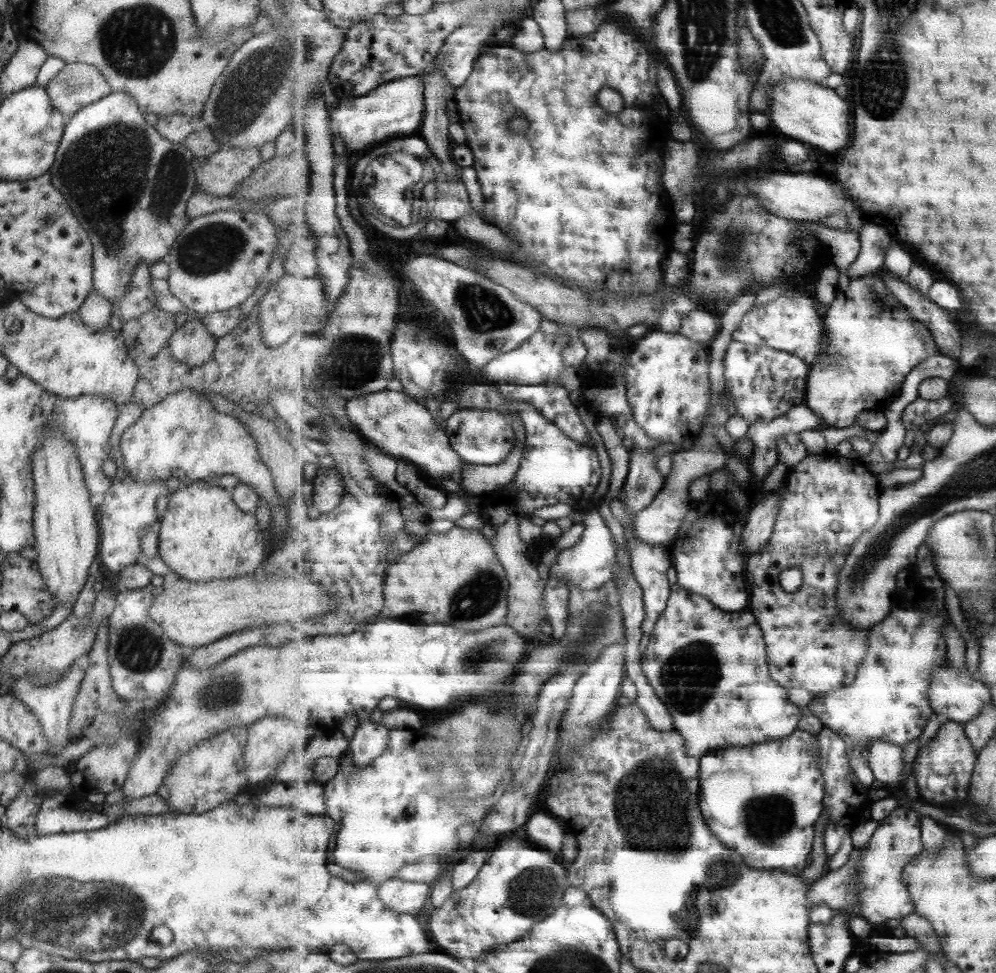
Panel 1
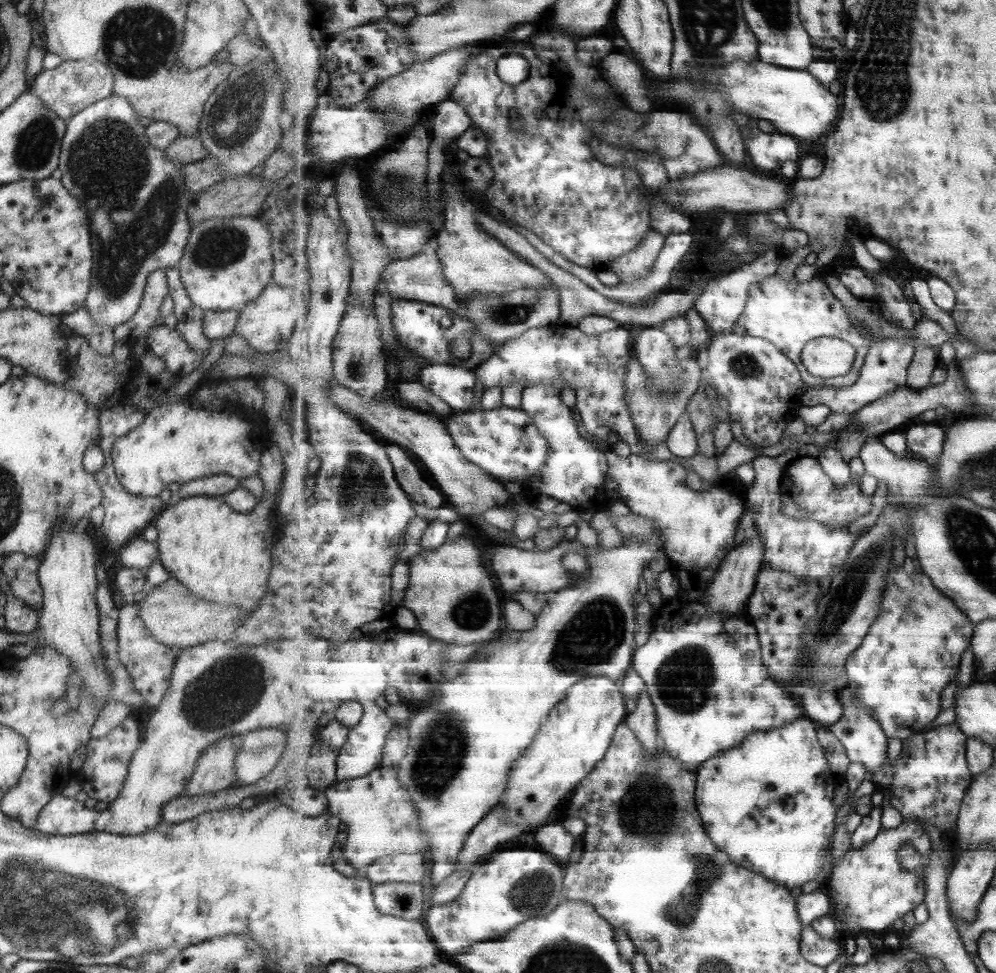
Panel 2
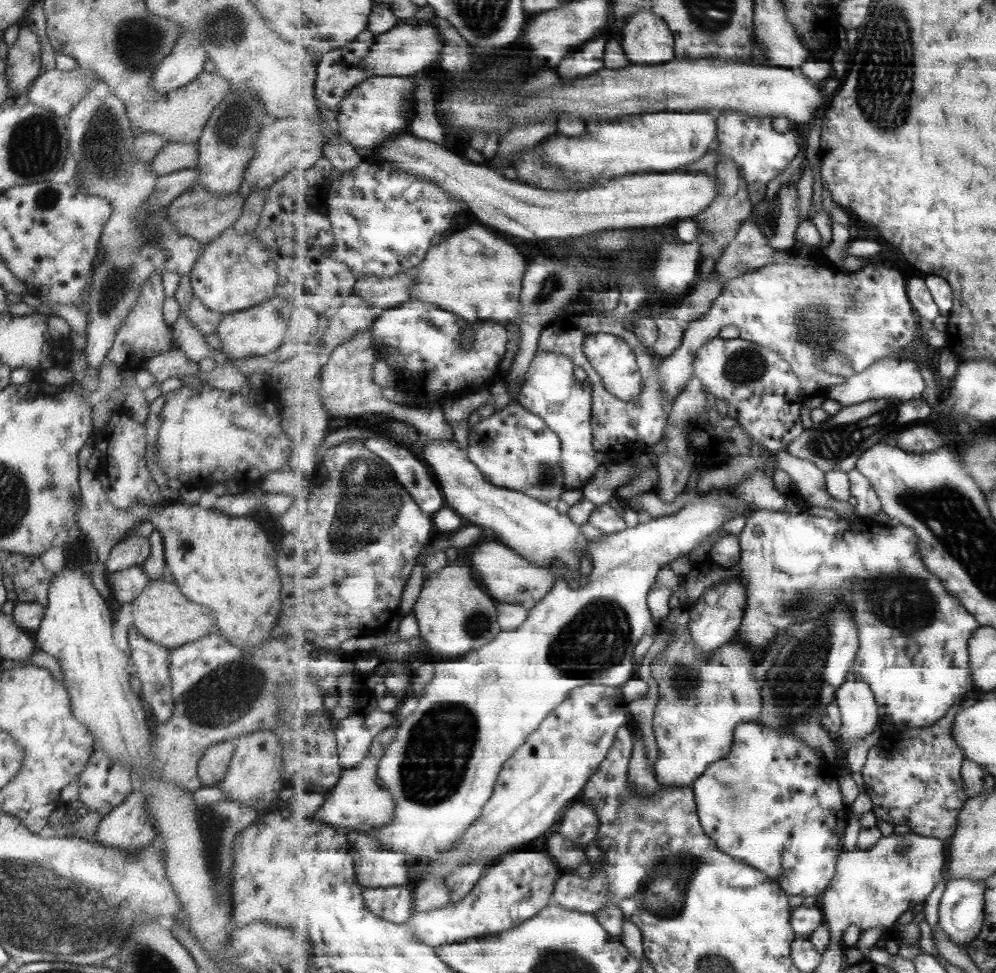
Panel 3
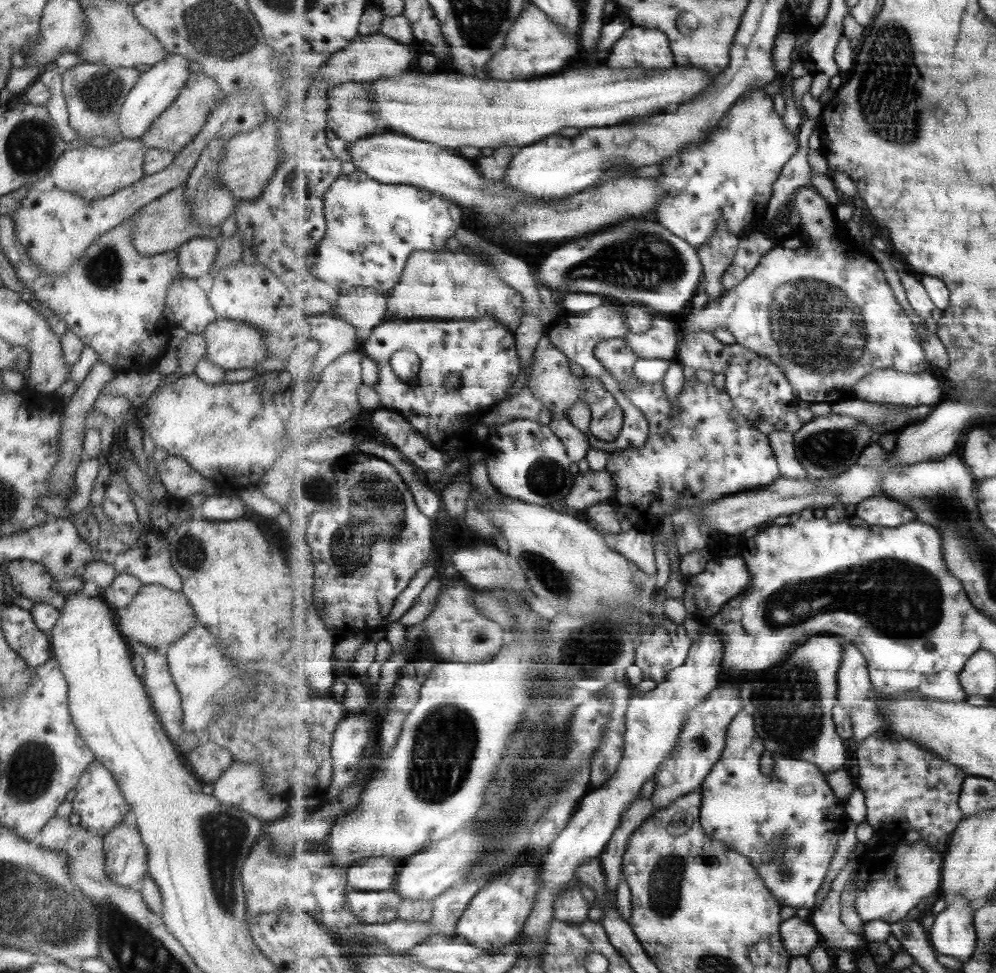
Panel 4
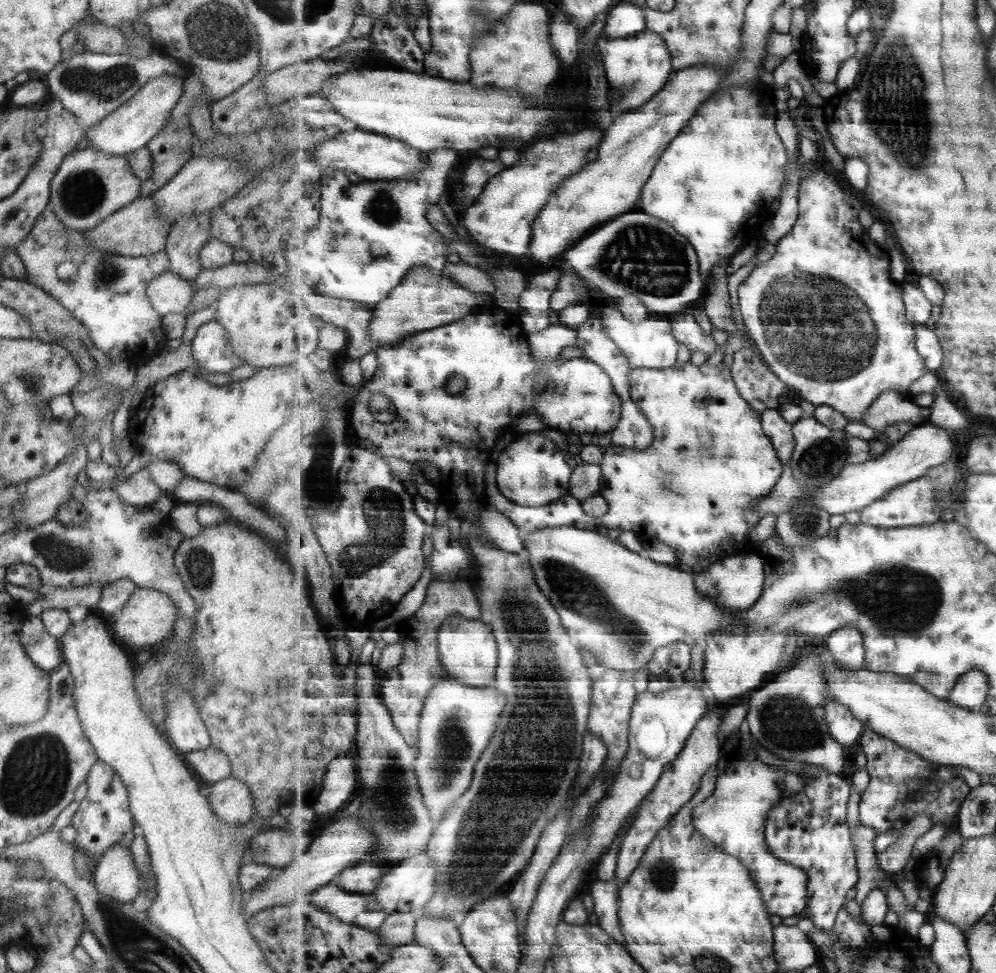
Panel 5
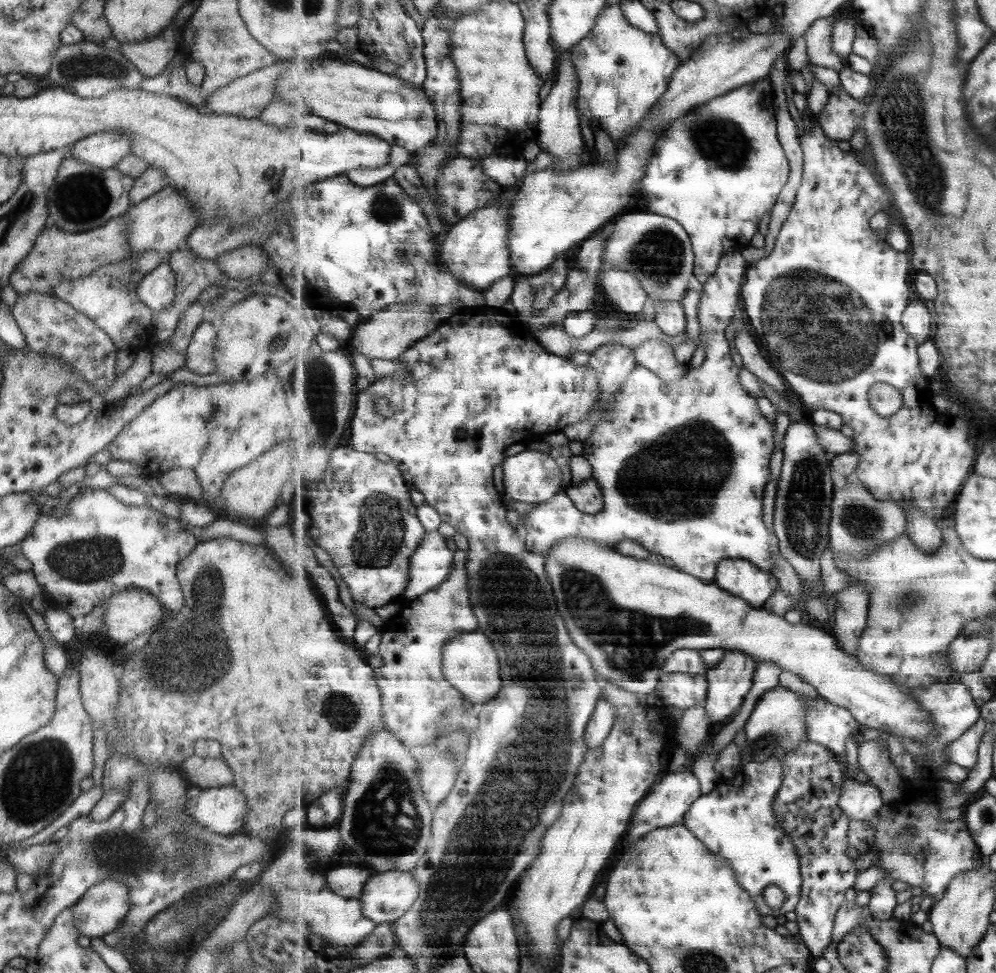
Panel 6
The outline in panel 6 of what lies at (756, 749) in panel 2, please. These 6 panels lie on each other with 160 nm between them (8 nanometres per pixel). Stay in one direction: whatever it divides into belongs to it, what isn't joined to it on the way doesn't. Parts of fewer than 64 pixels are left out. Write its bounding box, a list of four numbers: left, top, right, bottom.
[683,761,803,916]

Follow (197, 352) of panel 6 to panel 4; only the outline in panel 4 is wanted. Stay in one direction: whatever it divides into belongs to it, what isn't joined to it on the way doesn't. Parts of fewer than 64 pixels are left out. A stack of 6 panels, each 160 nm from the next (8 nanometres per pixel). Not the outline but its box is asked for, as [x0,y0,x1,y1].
[201,318,267,369]

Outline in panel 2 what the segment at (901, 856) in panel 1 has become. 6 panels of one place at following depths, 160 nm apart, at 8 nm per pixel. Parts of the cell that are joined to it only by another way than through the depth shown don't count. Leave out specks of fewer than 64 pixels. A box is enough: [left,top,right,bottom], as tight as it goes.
[826,818,933,936]

